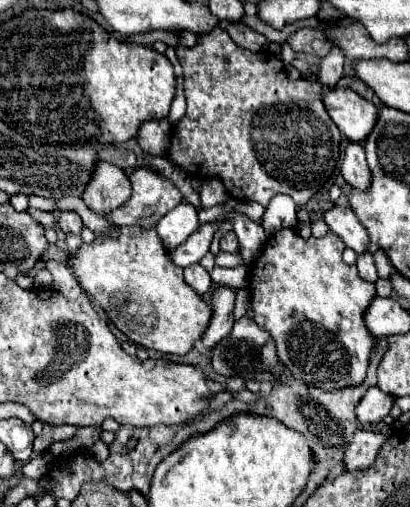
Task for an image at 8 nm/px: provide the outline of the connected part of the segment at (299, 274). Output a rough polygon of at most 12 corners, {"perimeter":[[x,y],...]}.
{"perimeter":[[335,233],[269,237],[255,323],[295,379],[361,383],[375,285]]}

